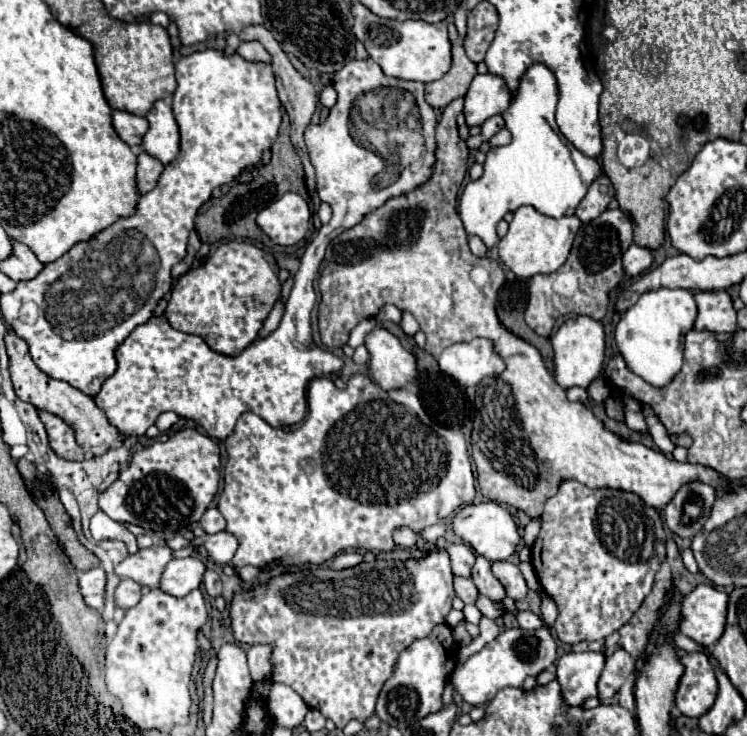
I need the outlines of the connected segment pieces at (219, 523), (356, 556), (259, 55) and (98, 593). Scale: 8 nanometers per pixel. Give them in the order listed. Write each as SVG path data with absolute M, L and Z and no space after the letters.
M211 506L211 508L203 514L201 524L203 524L203 528L205 528L207 534L215 534L215 532L225 530L225 518L221 516L221 512L219 512L215 506Z
M341 552L335 556L331 568L335 570L343 570L343 568L351 568L351 566L357 566L363 562L363 556L359 552Z
M249 40L249 42L241 42L237 52L245 58L245 60L259 60L259 62L267 62L267 52L265 46L257 40Z
M99 566L79 574L81 594L91 608L97 608L97 610L103 608L103 604L105 604L105 584L107 584L107 574Z

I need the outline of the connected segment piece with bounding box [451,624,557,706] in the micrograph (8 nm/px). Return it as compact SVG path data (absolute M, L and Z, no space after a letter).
M545 624L537 630L509 628L501 632L493 642L485 644L481 652L465 660L463 666L455 668L451 674L451 684L471 706L485 706L503 688L519 688L527 676L537 676L539 672L553 666L557 660L557 644L551 636L551 628Z

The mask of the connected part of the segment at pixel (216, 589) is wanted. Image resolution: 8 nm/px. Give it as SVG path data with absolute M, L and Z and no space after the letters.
M207 570L207 572L205 572L203 584L205 584L205 590L207 590L207 594L209 594L209 596L213 596L213 598L221 596L223 584L221 584L221 578L219 578L219 574L217 574L215 570Z

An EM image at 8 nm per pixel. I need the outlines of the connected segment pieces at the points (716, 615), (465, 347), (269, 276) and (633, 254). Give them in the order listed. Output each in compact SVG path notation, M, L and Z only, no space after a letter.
M699 584L683 598L683 622L679 632L703 644L705 648L711 648L721 638L725 628L727 598L729 596L725 592L709 584Z
M475 338L443 350L439 368L453 376L461 386L477 386L485 376L497 376L505 370L503 360L493 352L491 340Z
M225 242L203 266L189 270L177 280L165 318L173 328L201 336L215 352L237 356L257 338L259 328L281 298L277 274L279 266L273 254L249 242Z
M631 244L629 250L623 254L623 268L629 276L639 276L647 268L651 268L651 264L653 264L653 254L645 246Z

